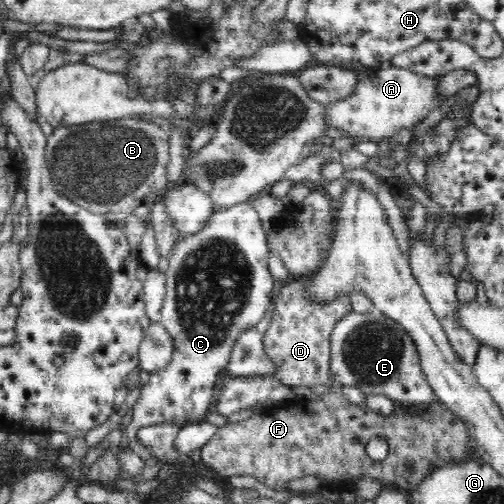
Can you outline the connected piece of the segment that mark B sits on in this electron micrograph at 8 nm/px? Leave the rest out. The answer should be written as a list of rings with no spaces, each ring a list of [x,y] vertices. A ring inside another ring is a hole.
[[[143,117],[57,126],[47,136],[44,152],[57,193],[114,224],[122,225],[136,207],[157,203],[169,186],[169,131]]]

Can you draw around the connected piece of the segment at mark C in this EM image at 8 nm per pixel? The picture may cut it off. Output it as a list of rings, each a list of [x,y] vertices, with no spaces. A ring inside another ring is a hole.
[[[250,202],[218,209],[210,216],[208,224],[191,235],[182,236],[171,250],[166,275],[166,296],[161,312],[162,326],[174,341],[171,361],[160,370],[150,373],[149,381],[140,386],[141,394],[134,404],[132,422],[124,428],[123,445],[144,462],[152,458],[152,452],[140,443],[138,431],[146,426],[163,423],[177,424],[181,428],[190,424],[202,424],[206,414],[214,411],[216,389],[231,357],[232,347],[238,335],[248,327],[260,322],[277,286],[270,274],[267,232],[260,225],[260,217]]]

